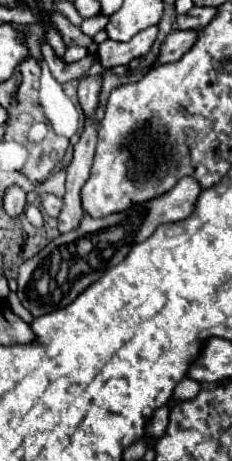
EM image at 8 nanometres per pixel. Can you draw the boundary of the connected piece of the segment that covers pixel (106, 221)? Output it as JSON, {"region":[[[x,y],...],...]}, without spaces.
{"region":[[[192,177],[180,179],[168,193],[154,197],[146,203],[132,205],[126,211],[112,213],[100,219],[94,219],[84,213],[80,225],[74,231],[68,231],[48,243],[38,255],[24,261],[18,269],[18,299],[34,315],[46,315],[68,307],[86,287],[96,283],[108,267],[118,265],[132,245],[148,239],[160,223],[176,223],[186,219],[200,195],[200,185]]]}

